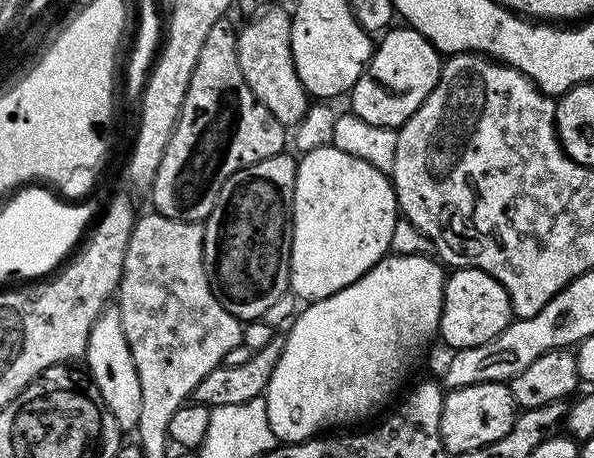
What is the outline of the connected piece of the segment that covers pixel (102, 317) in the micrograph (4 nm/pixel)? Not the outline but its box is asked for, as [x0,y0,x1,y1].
[85,309,141,432]

